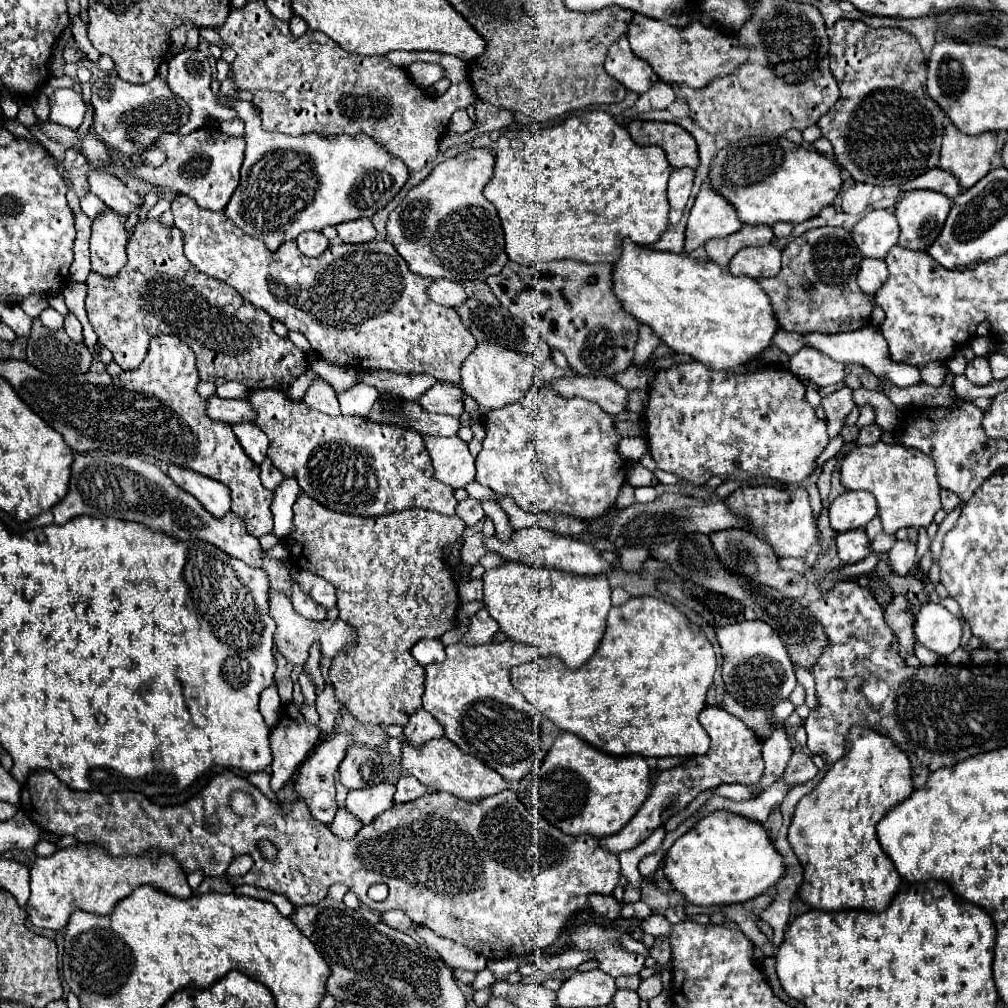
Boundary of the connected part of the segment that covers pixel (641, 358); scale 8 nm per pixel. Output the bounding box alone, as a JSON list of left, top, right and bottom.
[632,325,660,365]

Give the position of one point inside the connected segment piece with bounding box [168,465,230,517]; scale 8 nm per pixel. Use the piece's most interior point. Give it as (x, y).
(214, 497)

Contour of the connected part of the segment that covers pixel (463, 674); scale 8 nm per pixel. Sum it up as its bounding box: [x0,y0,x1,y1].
[412,639,560,783]

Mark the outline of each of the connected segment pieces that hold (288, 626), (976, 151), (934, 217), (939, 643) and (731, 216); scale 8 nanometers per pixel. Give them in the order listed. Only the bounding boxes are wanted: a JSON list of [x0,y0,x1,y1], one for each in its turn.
[[270,591,356,665],[940,125,998,189],[896,191,952,251],[914,603,962,655],[684,183,744,253]]

